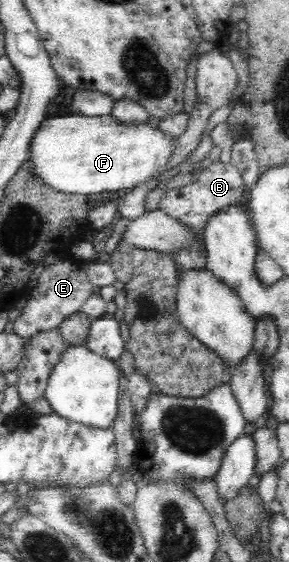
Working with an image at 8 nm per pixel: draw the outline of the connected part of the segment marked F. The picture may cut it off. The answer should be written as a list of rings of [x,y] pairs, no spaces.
[[[74,113],[44,119],[29,143],[26,163],[30,173],[58,194],[103,198],[109,192],[125,193],[156,178],[168,164],[176,142],[162,135],[159,127],[120,125],[111,113],[82,116]]]

